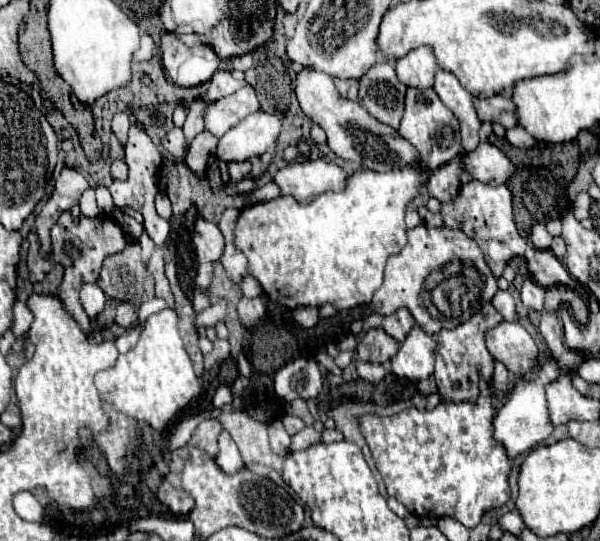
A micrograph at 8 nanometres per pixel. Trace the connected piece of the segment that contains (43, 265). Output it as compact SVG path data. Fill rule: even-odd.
M66 210L66 212L60 214L58 222L52 228L52 244L54 244L52 256L40 258L40 254L36 250L36 234L34 232L28 236L28 240L30 240L30 250L28 250L30 280L32 282L44 280L44 274L50 270L52 260L56 264L66 266L66 272L64 272L64 278L62 278L62 284L60 284L60 290L58 290L58 298L62 300L62 304L70 306L70 308L66 308L66 312L80 324L80 328L86 334L92 334L92 320L86 316L86 312L84 312L84 308L82 308L82 304L78 300L78 292L80 292L80 288L82 288L84 282L96 282L98 280L100 266L102 266L102 260L106 256L118 254L118 252L122 252L128 246L128 236L124 234L122 226L118 222L114 222L110 216L86 218L84 214L80 214L80 220L74 222L72 214ZM72 230L74 230L74 238L72 238ZM70 262L72 262L72 266L70 266Z

